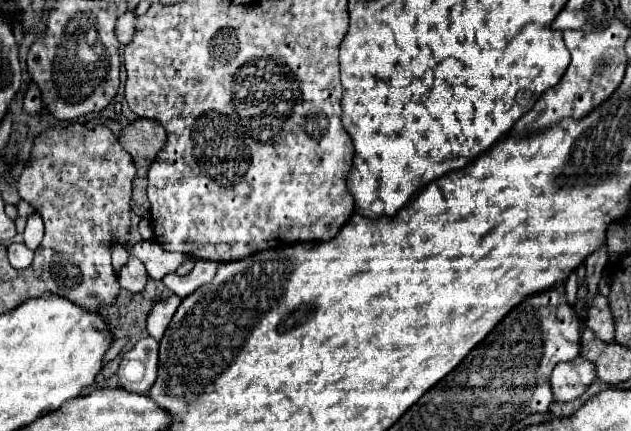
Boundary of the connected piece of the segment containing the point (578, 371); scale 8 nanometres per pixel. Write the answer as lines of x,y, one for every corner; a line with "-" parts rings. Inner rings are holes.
581,357
567,363
557,363
551,375
551,389
555,401
573,401
581,397
595,377
597,373
593,365

